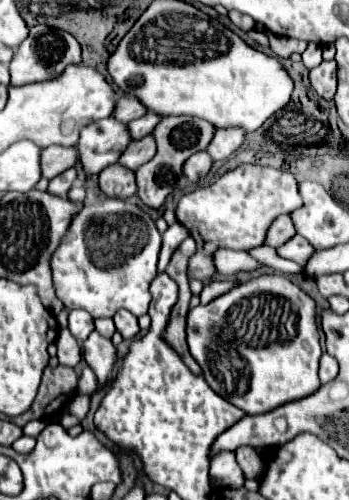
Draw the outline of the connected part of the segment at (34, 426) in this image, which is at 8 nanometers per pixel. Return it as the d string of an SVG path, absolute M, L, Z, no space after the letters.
M37 419L30 421L22 428L23 434L32 437L37 437L47 424L48 421L46 419Z

